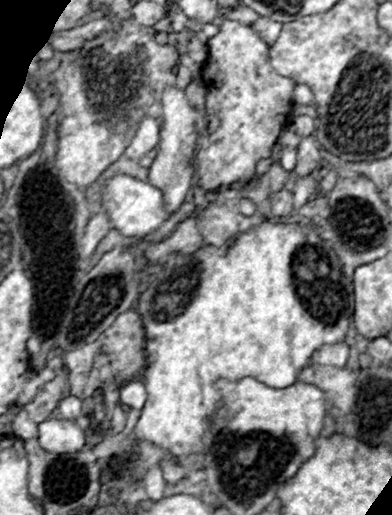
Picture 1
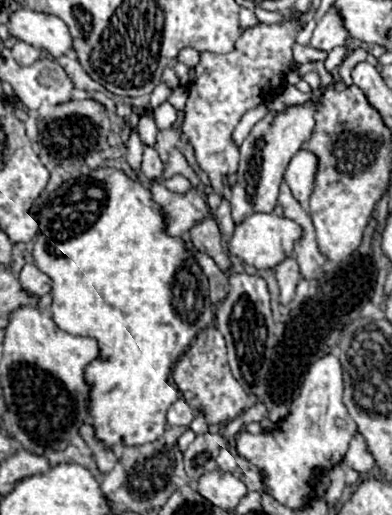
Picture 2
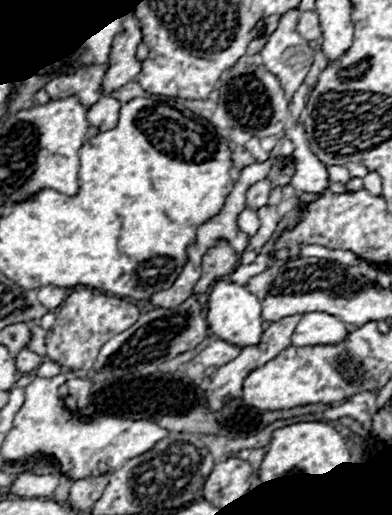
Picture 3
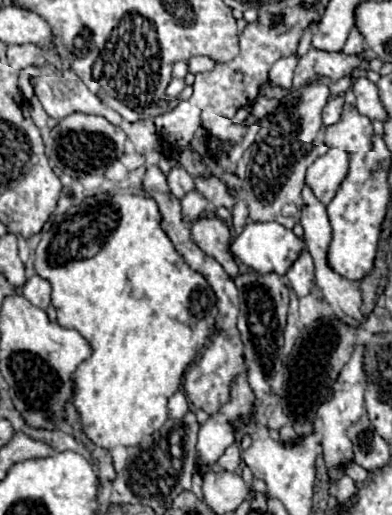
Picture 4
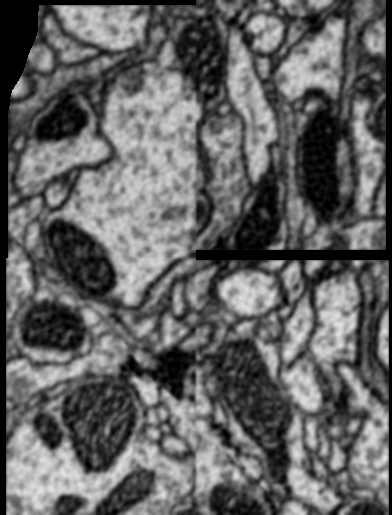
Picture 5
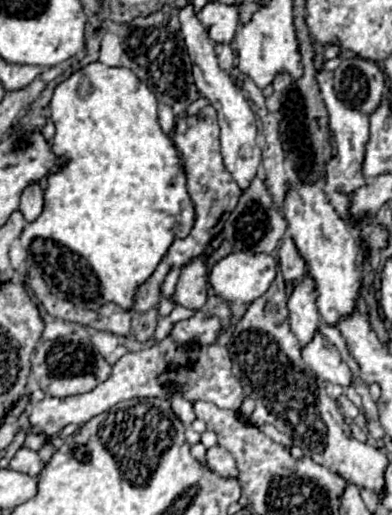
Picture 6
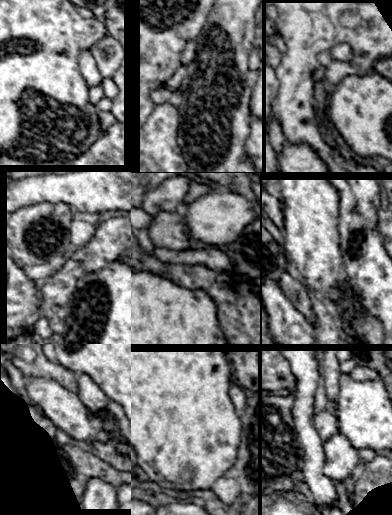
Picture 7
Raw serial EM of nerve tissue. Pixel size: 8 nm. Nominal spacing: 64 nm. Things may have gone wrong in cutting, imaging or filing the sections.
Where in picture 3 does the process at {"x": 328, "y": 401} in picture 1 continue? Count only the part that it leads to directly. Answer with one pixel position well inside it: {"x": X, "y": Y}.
{"x": 84, "y": 83}

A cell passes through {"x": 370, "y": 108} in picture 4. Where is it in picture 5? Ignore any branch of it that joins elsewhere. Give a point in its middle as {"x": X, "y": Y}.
{"x": 338, "y": 460}

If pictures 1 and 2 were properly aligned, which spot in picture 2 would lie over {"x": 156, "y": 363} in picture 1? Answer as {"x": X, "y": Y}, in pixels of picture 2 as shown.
{"x": 167, "y": 361}

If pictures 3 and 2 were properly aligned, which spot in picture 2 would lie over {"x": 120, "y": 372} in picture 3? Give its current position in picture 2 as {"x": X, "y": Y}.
{"x": 263, "y": 367}

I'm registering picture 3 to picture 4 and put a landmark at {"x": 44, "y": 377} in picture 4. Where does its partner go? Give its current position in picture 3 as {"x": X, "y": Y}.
{"x": 22, "y": 159}

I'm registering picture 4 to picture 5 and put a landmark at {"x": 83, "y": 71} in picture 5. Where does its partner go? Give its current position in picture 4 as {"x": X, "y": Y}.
{"x": 39, "y": 425}

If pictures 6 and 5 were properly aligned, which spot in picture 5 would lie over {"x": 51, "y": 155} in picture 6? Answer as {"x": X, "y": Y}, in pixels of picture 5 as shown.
{"x": 89, "y": 140}

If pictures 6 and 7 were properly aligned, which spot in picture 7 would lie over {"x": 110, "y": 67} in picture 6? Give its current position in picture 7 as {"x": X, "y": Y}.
{"x": 218, "y": 473}

